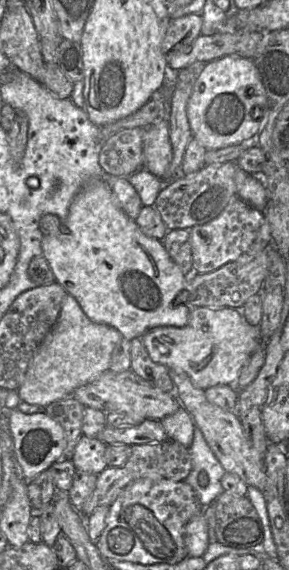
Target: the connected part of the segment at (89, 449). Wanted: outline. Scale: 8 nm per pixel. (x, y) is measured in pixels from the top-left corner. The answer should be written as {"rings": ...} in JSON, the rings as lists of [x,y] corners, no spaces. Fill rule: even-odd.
{"rings":[[[82,435],[70,460],[76,470],[98,475],[108,467],[105,460],[106,448],[107,444],[100,438]]]}

